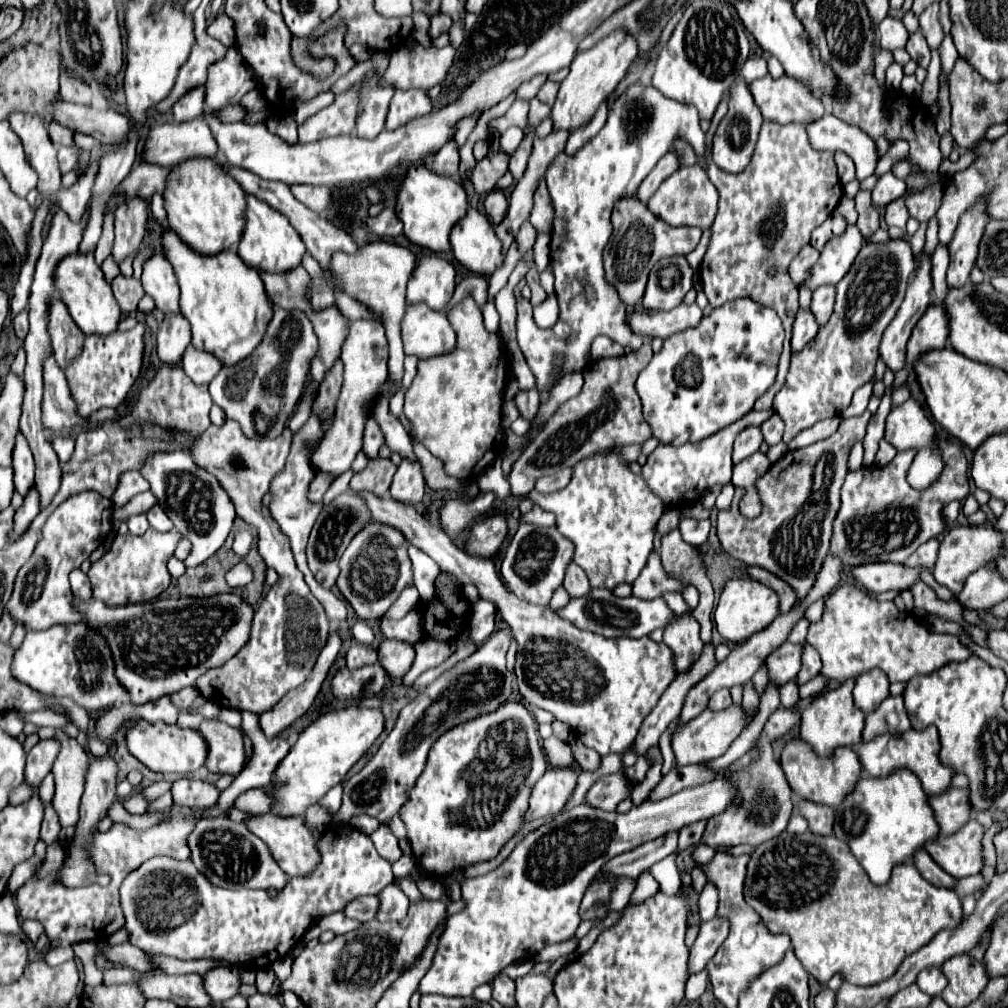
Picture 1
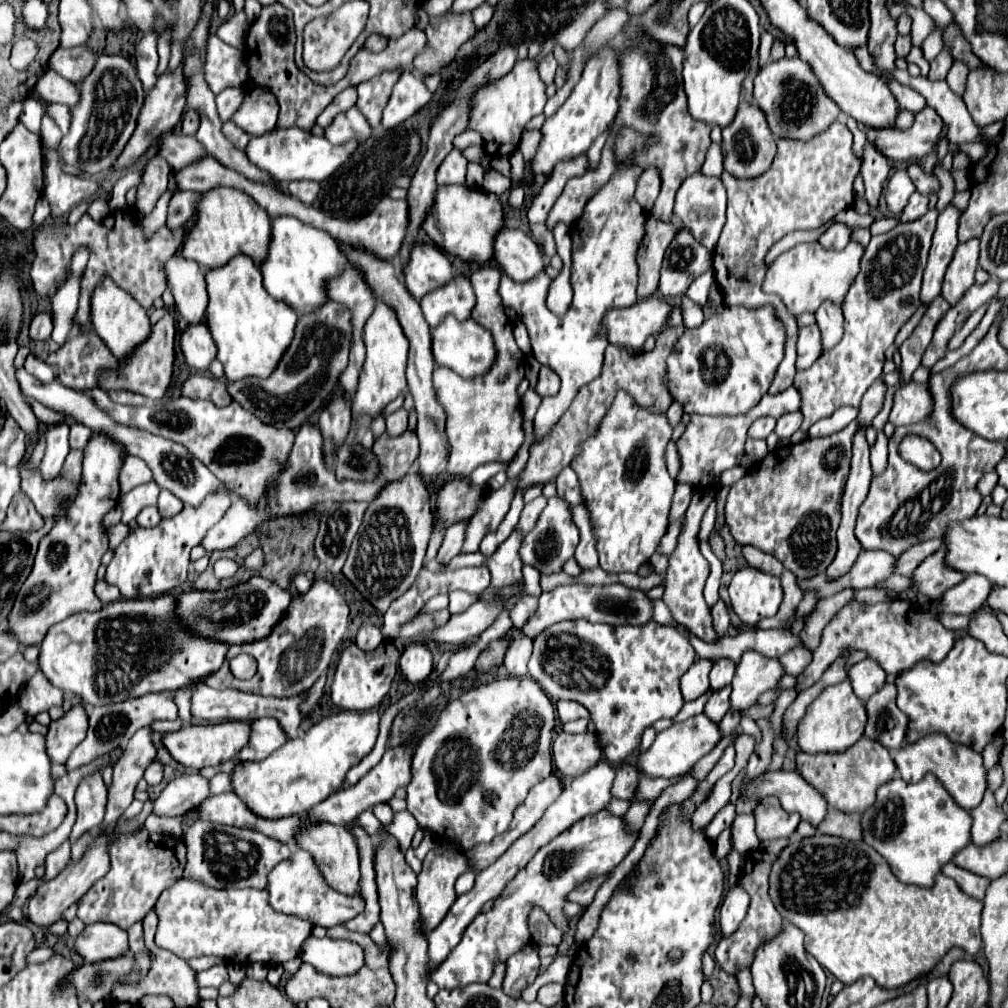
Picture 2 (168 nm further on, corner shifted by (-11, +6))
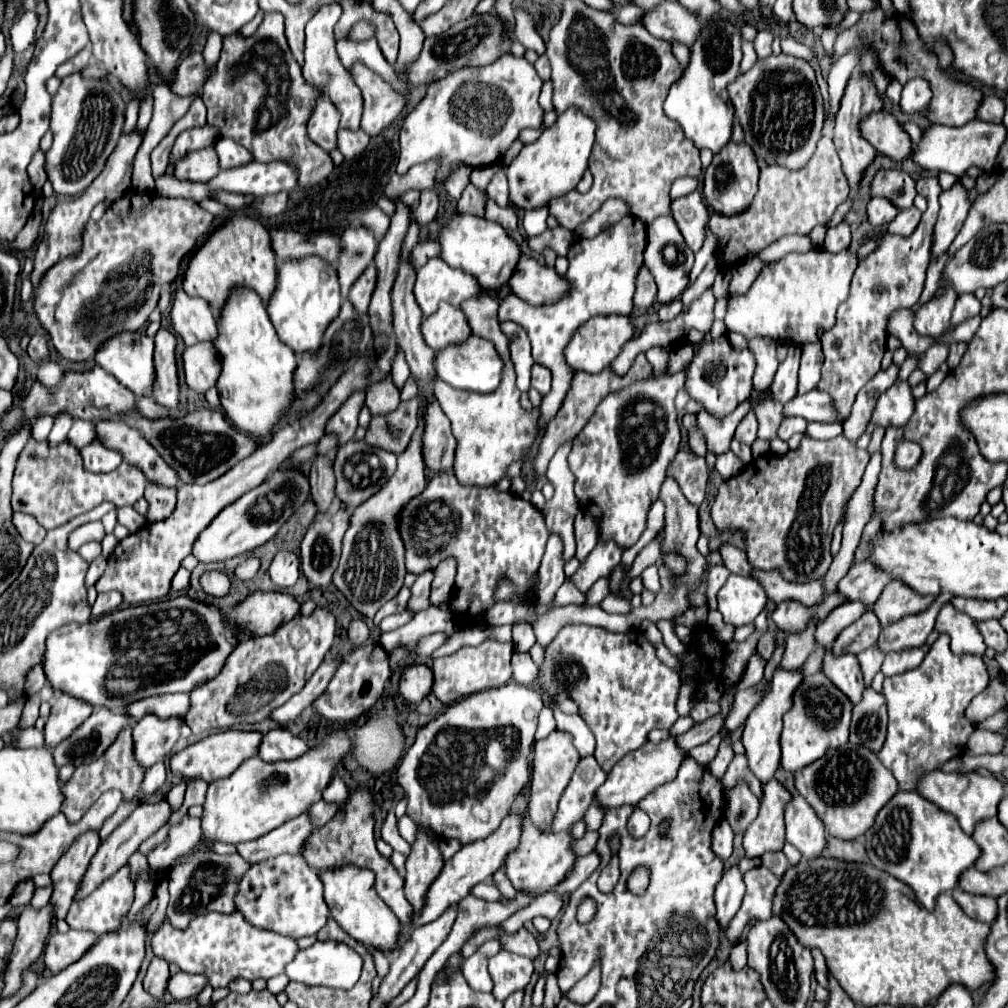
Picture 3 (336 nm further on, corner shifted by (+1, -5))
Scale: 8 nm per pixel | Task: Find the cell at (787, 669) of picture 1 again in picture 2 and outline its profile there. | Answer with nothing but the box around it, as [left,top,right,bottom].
[730,651,784,711]

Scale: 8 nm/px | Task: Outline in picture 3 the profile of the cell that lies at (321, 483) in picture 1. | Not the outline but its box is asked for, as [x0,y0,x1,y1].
[334,440,396,510]

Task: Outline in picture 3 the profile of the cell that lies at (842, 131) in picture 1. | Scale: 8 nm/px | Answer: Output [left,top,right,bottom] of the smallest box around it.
[910,120,1006,176]

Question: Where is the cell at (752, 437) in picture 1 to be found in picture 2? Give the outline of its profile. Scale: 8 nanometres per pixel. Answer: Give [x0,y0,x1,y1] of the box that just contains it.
[748,417,776,439]

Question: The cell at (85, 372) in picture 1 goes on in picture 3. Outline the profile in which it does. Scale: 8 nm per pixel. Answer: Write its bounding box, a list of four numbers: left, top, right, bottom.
[152,328,178,408]

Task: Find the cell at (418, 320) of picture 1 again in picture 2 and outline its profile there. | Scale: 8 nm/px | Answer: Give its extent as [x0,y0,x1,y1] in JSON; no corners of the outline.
[432,317,496,379]

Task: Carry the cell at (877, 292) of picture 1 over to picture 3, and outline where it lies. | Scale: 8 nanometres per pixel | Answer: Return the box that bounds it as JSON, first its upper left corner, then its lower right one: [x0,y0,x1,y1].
[816,176,942,420]

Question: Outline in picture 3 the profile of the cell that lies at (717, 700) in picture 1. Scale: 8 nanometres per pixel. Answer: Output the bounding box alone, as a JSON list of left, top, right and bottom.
[690,700,718,722]

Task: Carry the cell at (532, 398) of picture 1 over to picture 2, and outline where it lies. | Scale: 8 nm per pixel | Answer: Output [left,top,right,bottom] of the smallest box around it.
[536,365,560,397]

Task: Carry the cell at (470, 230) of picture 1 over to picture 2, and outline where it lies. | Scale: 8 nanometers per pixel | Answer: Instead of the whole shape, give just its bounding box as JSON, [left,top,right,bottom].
[494,227,544,281]

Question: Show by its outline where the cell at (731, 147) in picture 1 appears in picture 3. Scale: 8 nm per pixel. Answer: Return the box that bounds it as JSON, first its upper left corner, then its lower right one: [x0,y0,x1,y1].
[702,142,760,214]

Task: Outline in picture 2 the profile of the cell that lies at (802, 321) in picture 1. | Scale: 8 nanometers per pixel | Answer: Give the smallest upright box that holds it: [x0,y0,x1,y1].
[796,325,822,369]

